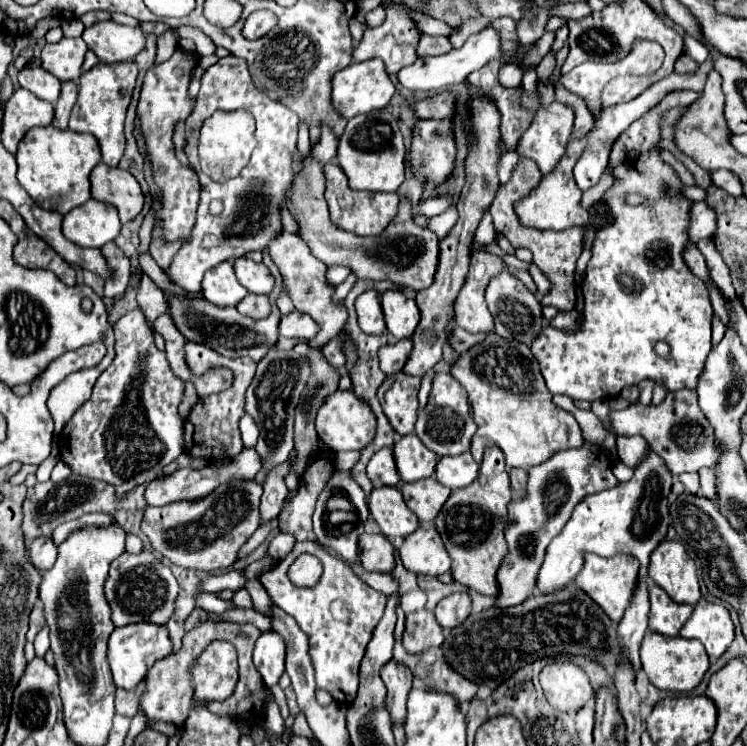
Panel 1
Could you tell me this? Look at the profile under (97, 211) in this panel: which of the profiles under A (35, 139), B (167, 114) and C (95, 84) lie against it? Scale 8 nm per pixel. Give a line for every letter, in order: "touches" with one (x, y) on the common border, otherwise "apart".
A: touches (78, 205)
B: apart
C: apart

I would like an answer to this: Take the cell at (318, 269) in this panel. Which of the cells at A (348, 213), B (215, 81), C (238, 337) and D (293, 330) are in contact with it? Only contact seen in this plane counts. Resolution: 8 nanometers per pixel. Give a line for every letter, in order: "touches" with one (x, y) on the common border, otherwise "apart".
A: apart
B: touches (274, 238)
C: touches (276, 265)
D: touches (314, 321)

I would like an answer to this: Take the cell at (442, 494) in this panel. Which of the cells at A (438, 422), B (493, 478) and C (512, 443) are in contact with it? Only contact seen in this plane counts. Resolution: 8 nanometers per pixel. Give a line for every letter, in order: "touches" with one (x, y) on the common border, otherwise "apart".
A: apart
B: touches (442, 506)
C: apart

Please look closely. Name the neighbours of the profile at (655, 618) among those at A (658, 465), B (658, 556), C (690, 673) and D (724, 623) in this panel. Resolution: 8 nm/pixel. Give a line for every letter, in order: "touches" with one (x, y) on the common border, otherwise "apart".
A: touches (649, 606)
B: touches (668, 594)
C: touches (662, 634)
D: touches (686, 620)

